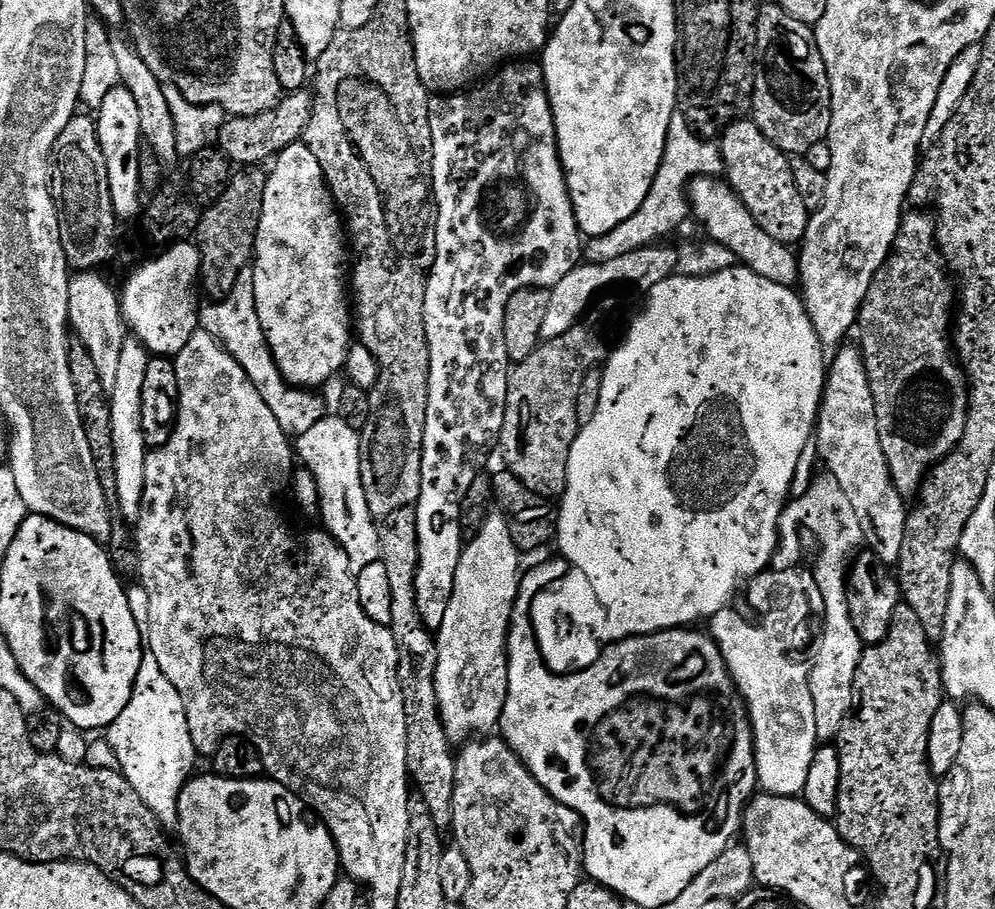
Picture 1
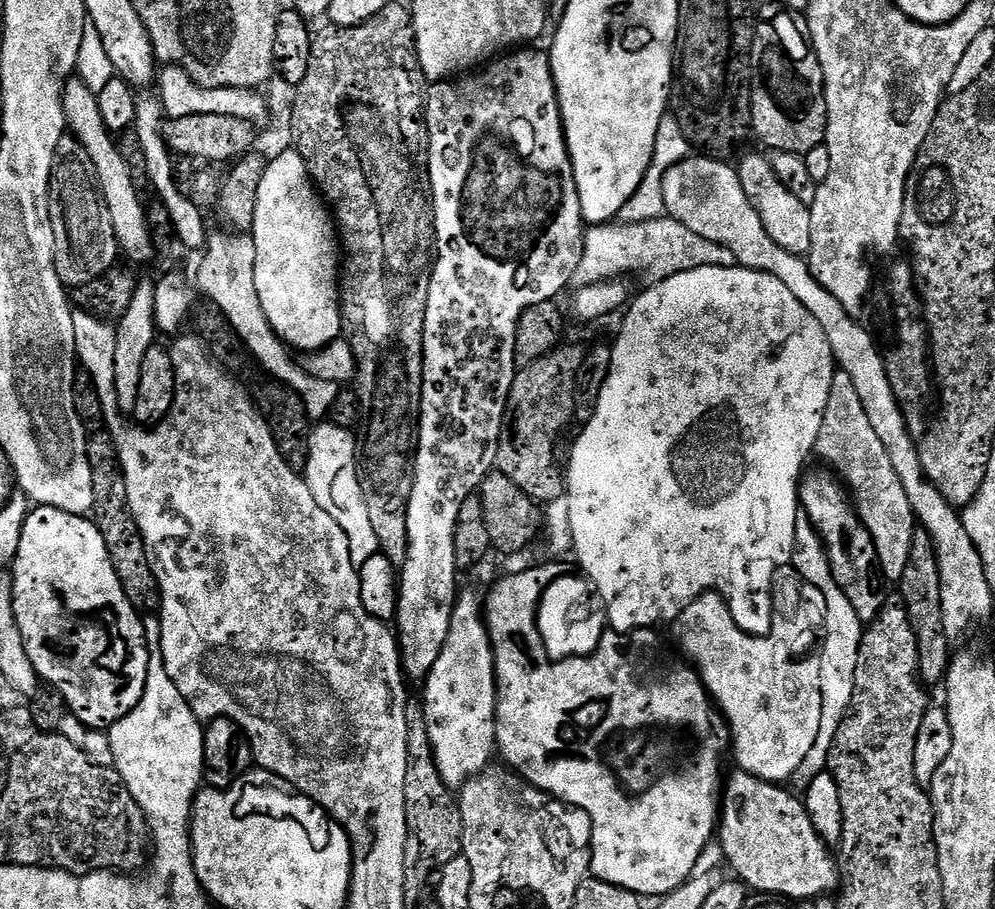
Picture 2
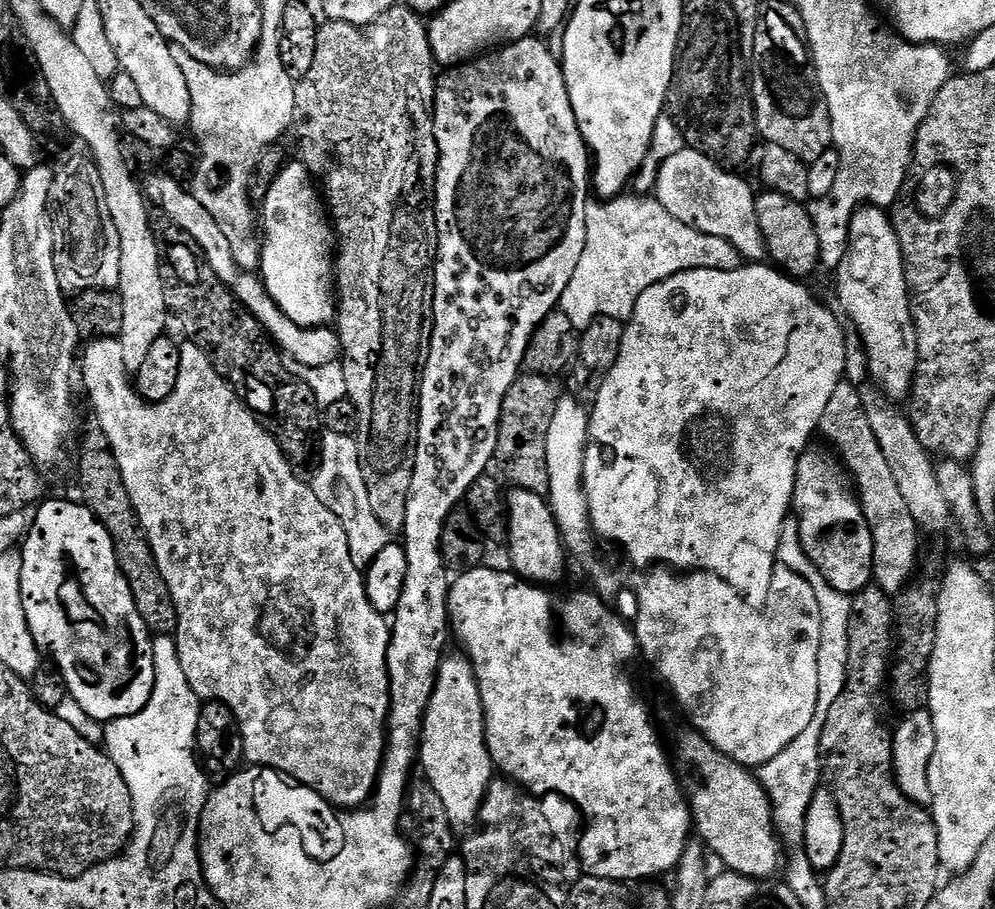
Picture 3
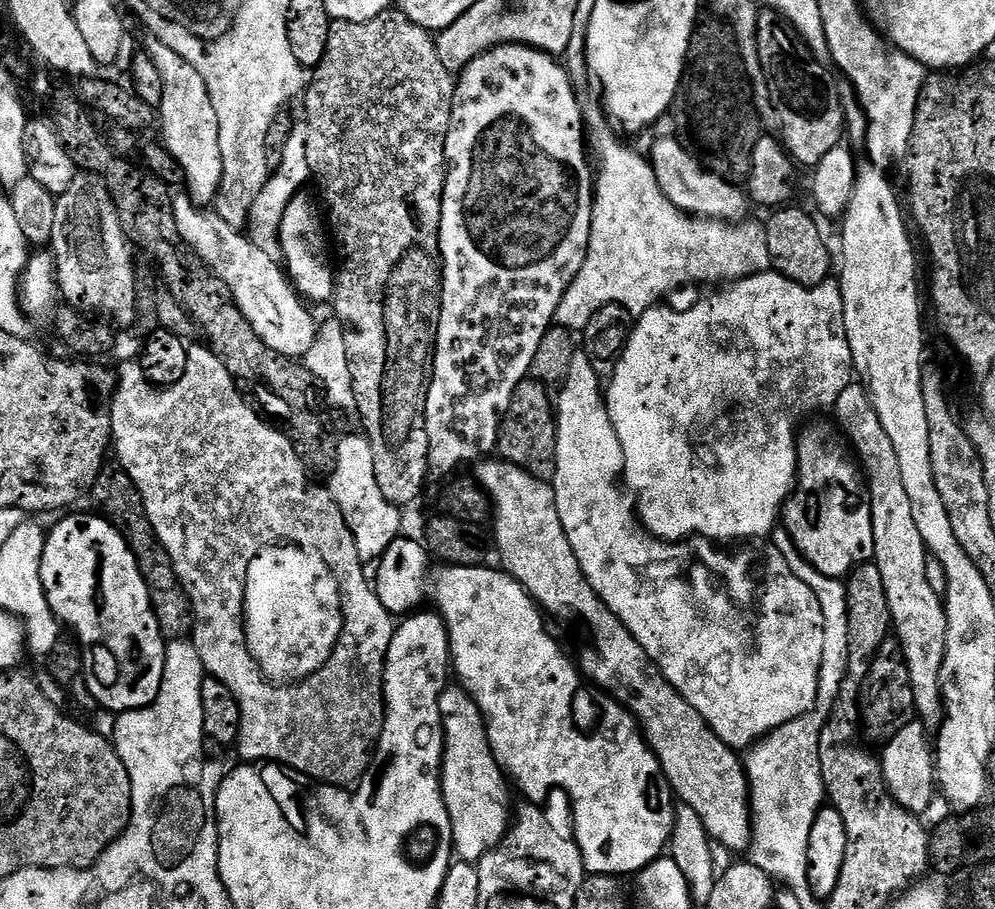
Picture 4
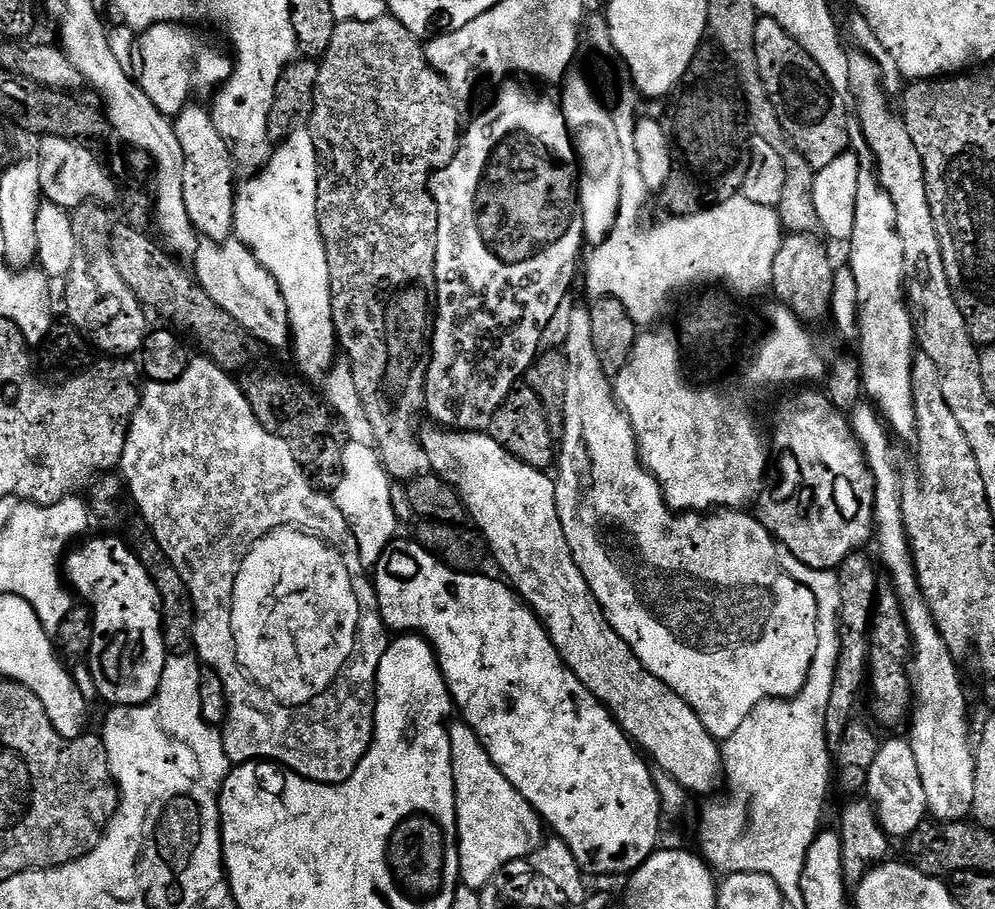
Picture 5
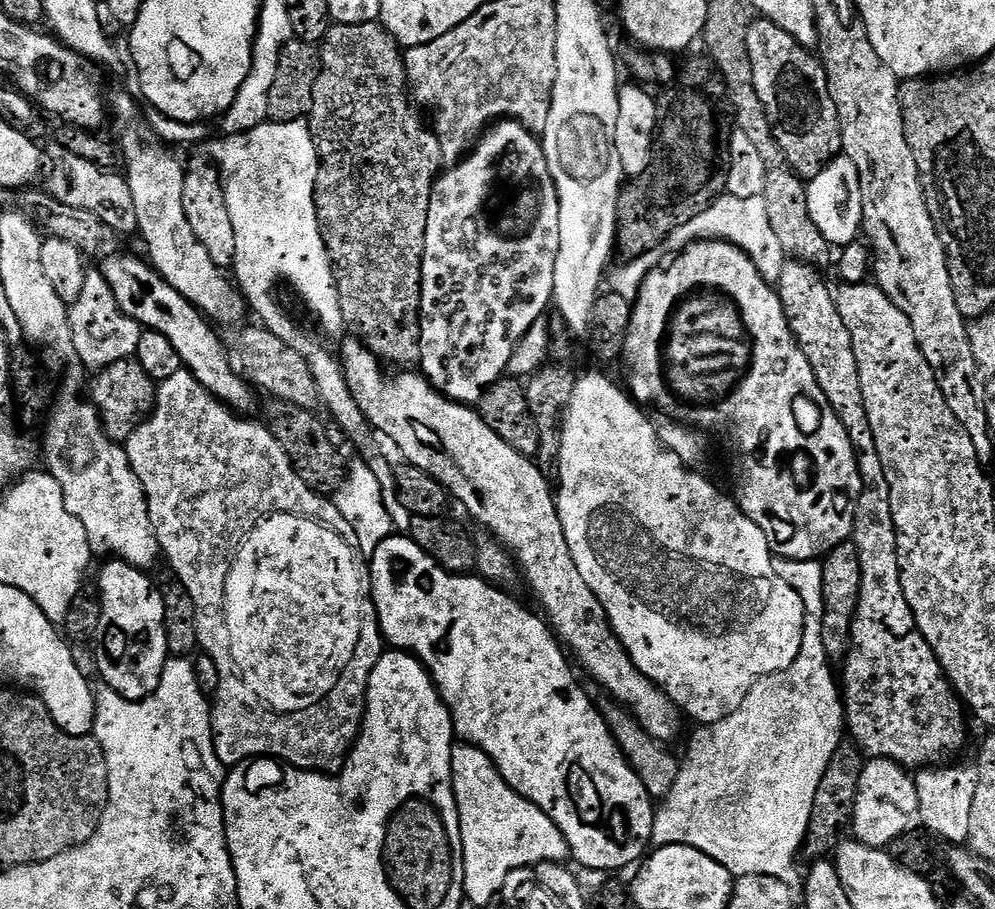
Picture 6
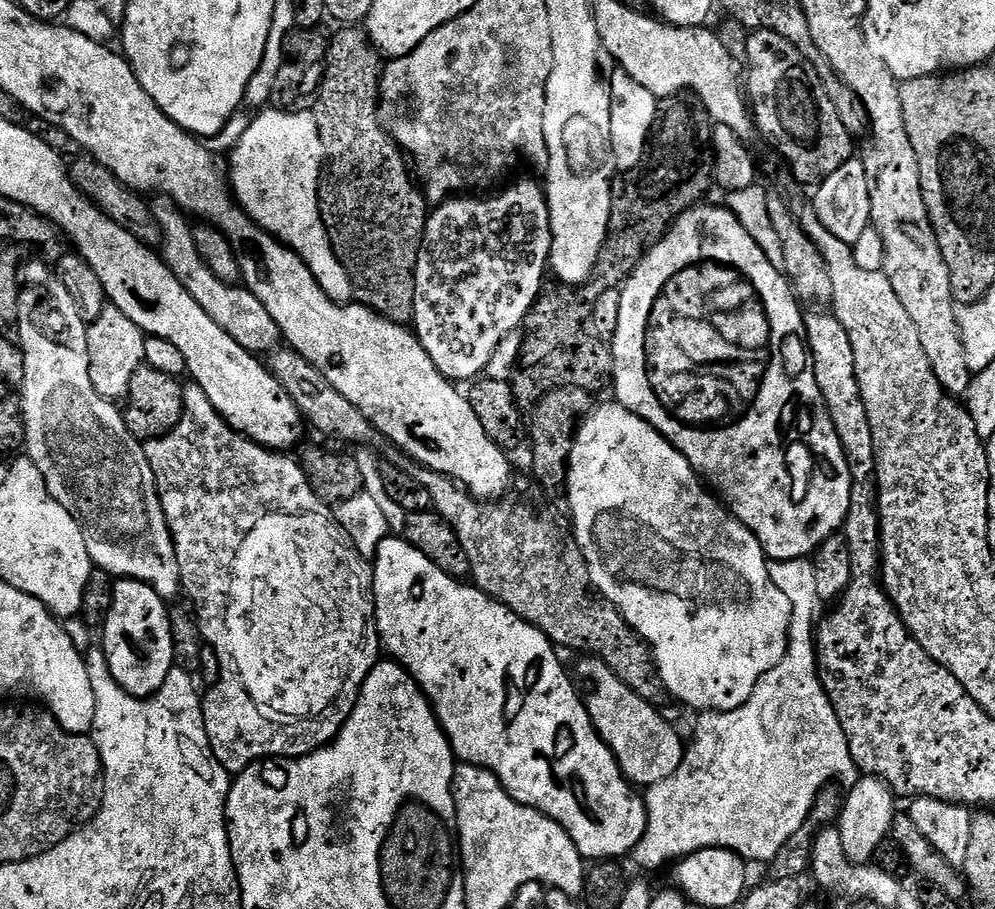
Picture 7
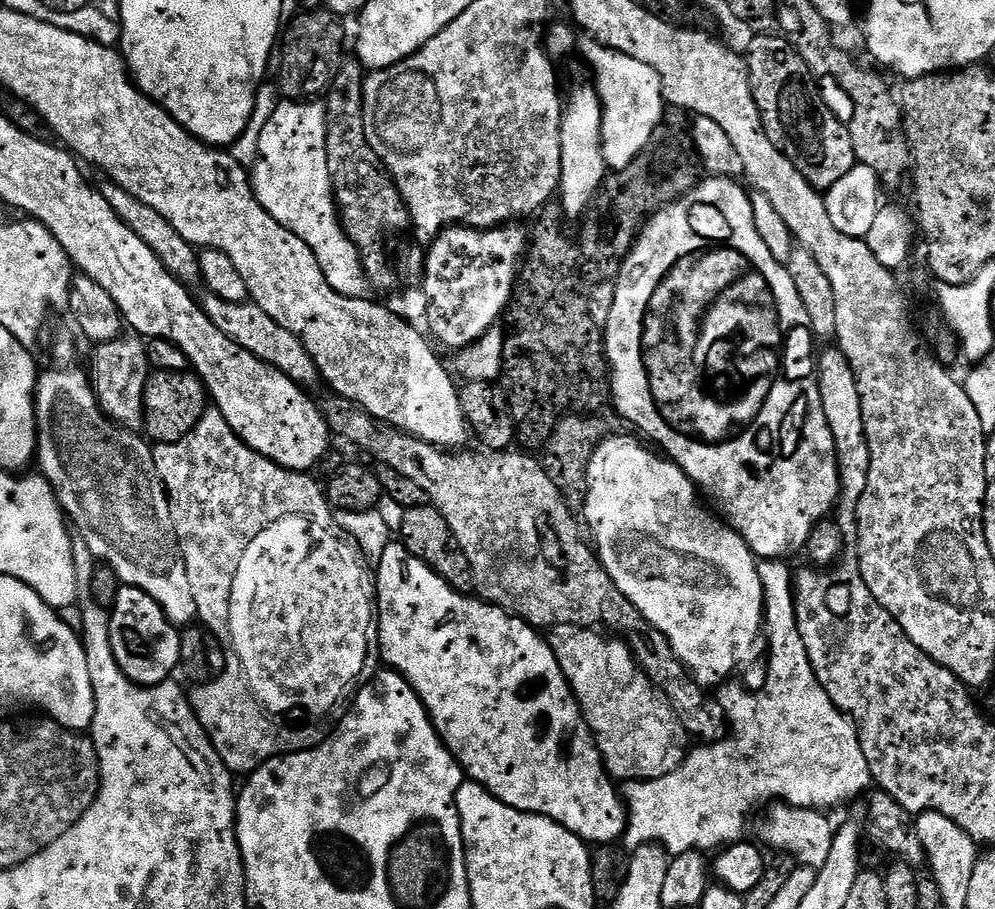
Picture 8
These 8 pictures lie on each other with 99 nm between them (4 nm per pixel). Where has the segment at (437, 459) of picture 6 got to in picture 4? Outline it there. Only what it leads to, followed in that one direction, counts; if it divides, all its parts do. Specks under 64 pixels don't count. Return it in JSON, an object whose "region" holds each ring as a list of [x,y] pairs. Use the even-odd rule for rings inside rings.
{"region":[[[488,458],[475,465],[475,479],[488,495],[494,524],[496,520],[494,548],[495,551],[496,548],[500,551],[500,560],[504,563],[501,564],[503,571],[515,578],[551,619],[553,616],[556,620],[565,620],[568,624],[577,624],[584,628],[588,636],[580,640],[579,671],[587,679],[589,676],[593,680],[591,683],[597,689],[601,688],[601,693],[611,696],[635,718],[649,748],[658,758],[660,769],[664,771],[664,777],[668,780],[675,799],[690,806],[690,810],[694,810],[694,814],[702,818],[702,826],[706,826],[708,839],[732,852],[747,853],[748,847],[752,845],[752,805],[748,791],[748,774],[744,770],[741,757],[736,757],[739,755],[726,742],[722,742],[722,738],[718,738],[714,730],[710,730],[698,710],[694,710],[694,706],[690,706],[690,702],[686,702],[686,698],[682,698],[682,694],[678,694],[678,690],[670,686],[670,682],[660,672],[660,667],[649,658],[646,650],[642,650],[640,643],[606,606],[606,602],[598,598],[590,582],[586,582],[586,574],[582,574],[582,566],[578,566],[578,558],[574,558],[574,550],[570,550],[566,530],[562,530],[562,518],[558,518],[556,495],[551,483],[534,478],[518,466],[492,459],[496,458]]]}

